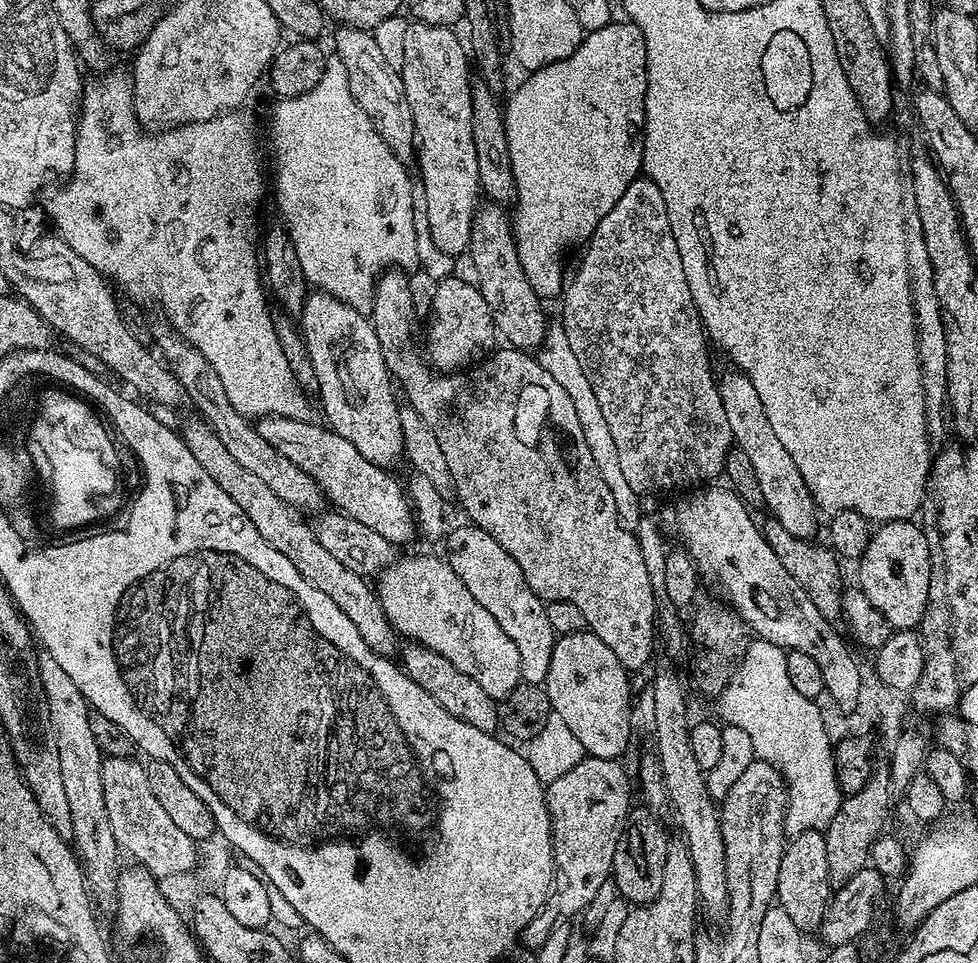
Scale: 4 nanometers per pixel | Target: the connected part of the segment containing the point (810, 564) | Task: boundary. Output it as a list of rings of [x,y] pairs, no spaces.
[[[771,518],[765,520],[766,522],[763,521],[762,524],[764,537],[770,550],[778,554],[778,562],[786,566],[786,574],[790,574],[790,578],[794,578],[794,582],[798,582],[798,586],[806,590],[806,598],[810,598],[810,602],[818,606],[818,614],[822,614],[822,618],[833,622],[839,621],[844,610],[846,583],[844,584],[843,578],[840,577],[842,564],[836,553],[823,543],[820,545],[812,540],[794,538],[794,534],[789,534],[777,520]]]

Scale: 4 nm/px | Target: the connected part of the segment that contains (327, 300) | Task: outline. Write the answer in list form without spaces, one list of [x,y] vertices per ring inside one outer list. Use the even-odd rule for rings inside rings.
[[[312,290],[304,300],[298,324],[318,378],[318,399],[324,407],[323,419],[327,427],[353,444],[362,458],[374,462],[379,468],[392,466],[388,464],[405,455],[400,406],[371,319],[361,309],[344,304],[329,292]]]

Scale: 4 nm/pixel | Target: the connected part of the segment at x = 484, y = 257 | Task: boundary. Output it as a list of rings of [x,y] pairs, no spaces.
[[[484,202],[477,207],[466,256],[472,259],[472,268],[476,271],[474,283],[482,298],[486,298],[486,306],[490,306],[497,333],[503,339],[505,336],[508,339],[505,341],[513,348],[535,349],[541,343],[546,327],[544,312],[540,309],[542,300],[536,295],[534,286],[530,286],[522,262],[518,262],[510,218],[501,205]]]

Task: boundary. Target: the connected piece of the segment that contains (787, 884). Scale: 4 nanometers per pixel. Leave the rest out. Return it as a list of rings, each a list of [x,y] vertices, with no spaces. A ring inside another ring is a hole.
[[[817,830],[793,835],[787,841],[778,870],[776,900],[779,908],[786,910],[786,914],[790,914],[791,921],[794,922],[794,926],[798,926],[801,934],[815,933],[822,922],[824,911],[828,909],[829,899],[830,883],[827,874],[824,832]]]

